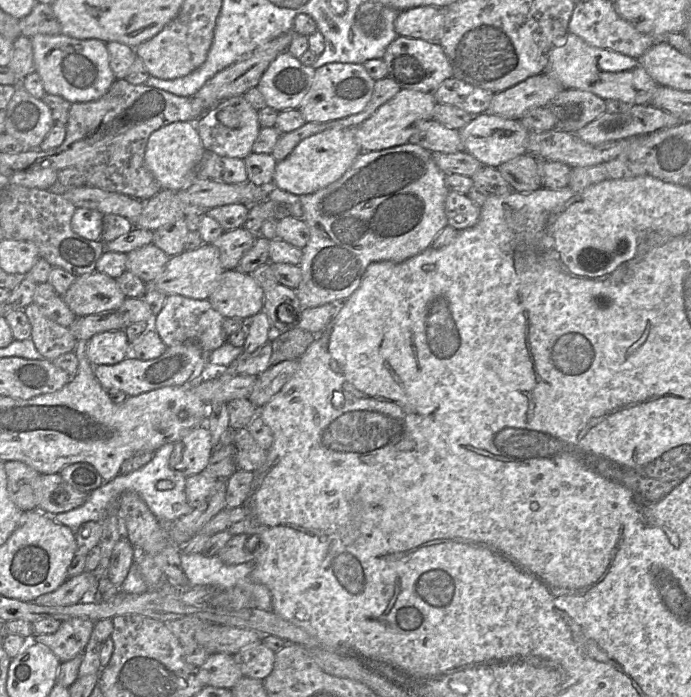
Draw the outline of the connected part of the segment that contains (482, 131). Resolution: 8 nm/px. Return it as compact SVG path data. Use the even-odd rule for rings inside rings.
M481 113L459 130L463 151L475 157L482 166L497 168L501 164L520 155L529 154L527 151L527 130L520 119L508 119L491 113Z

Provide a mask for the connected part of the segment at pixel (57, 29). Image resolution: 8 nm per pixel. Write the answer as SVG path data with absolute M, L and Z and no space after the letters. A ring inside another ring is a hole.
M37 2L32 11L19 20L21 34L24 36L31 38L37 34L61 34L61 25L53 12L51 4Z

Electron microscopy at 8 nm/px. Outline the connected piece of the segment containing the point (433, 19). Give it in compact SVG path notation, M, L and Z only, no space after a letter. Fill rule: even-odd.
M419 6L401 11L394 22L399 36L437 43L442 37L443 26L442 9L435 6Z

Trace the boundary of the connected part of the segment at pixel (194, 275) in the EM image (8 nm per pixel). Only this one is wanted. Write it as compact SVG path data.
M203 243L199 248L170 257L164 271L146 284L147 290L157 290L169 295L181 295L192 299L208 299L219 284L225 271L220 261L219 250L213 244Z

